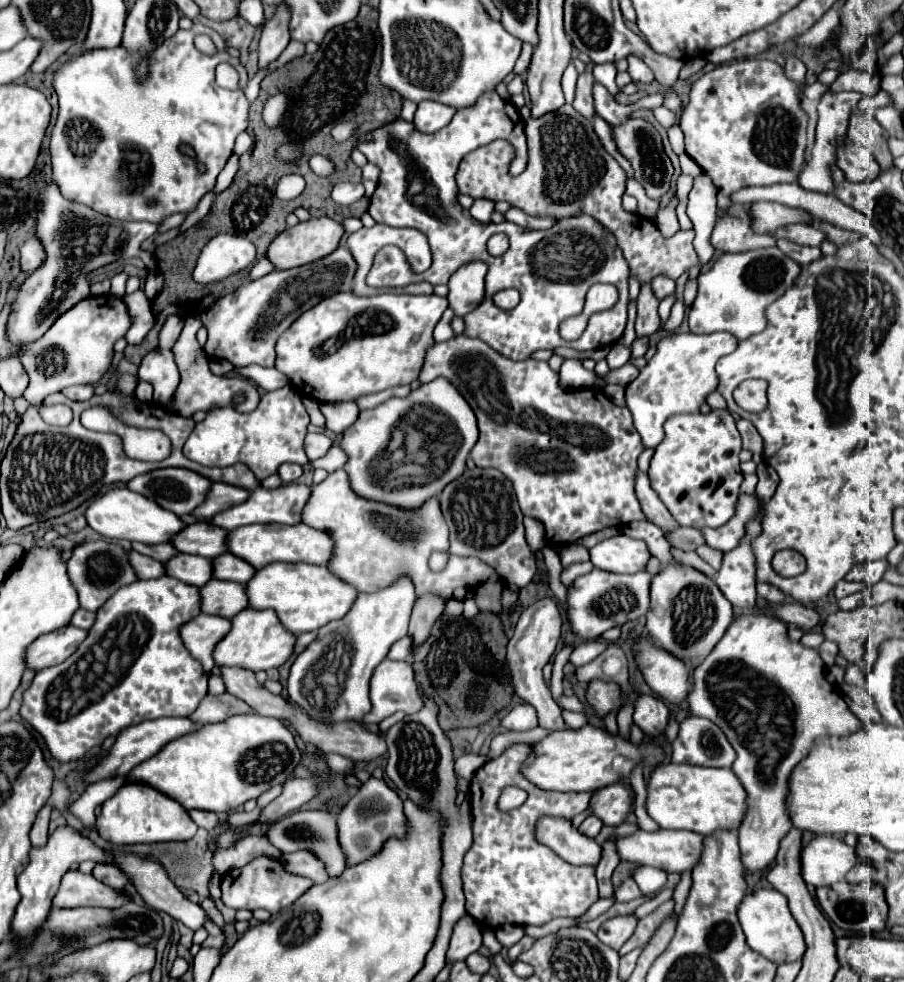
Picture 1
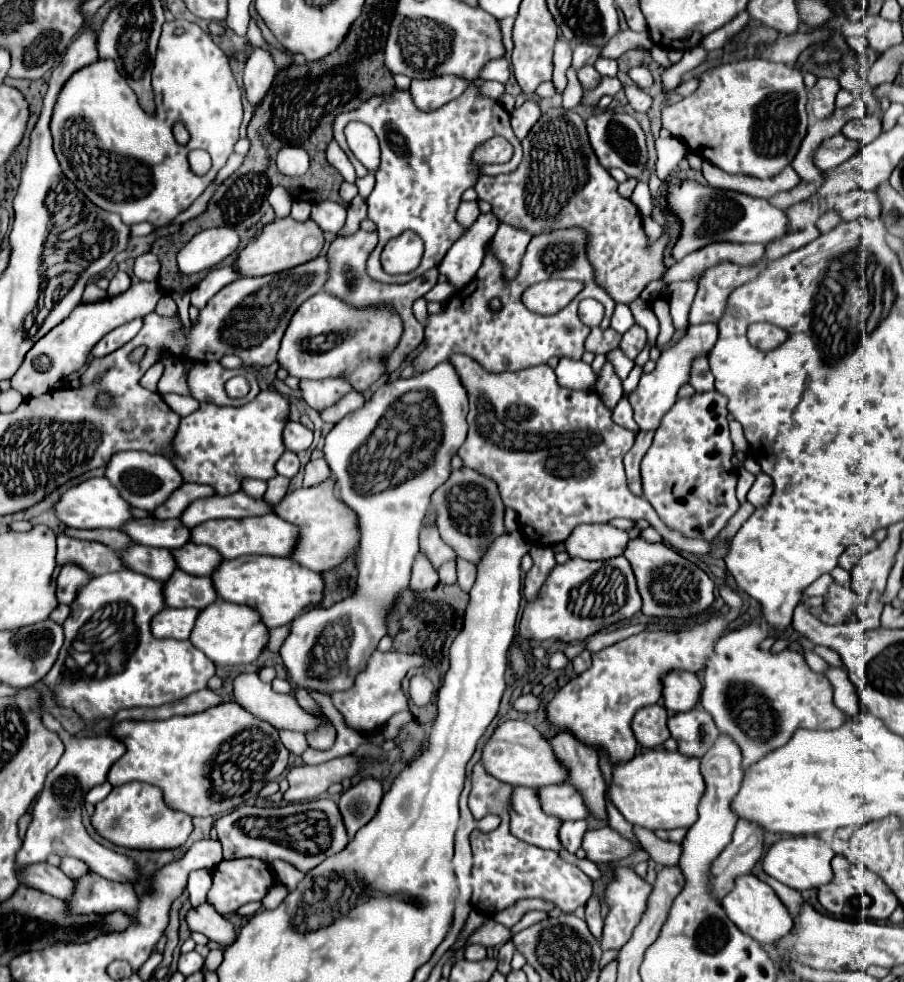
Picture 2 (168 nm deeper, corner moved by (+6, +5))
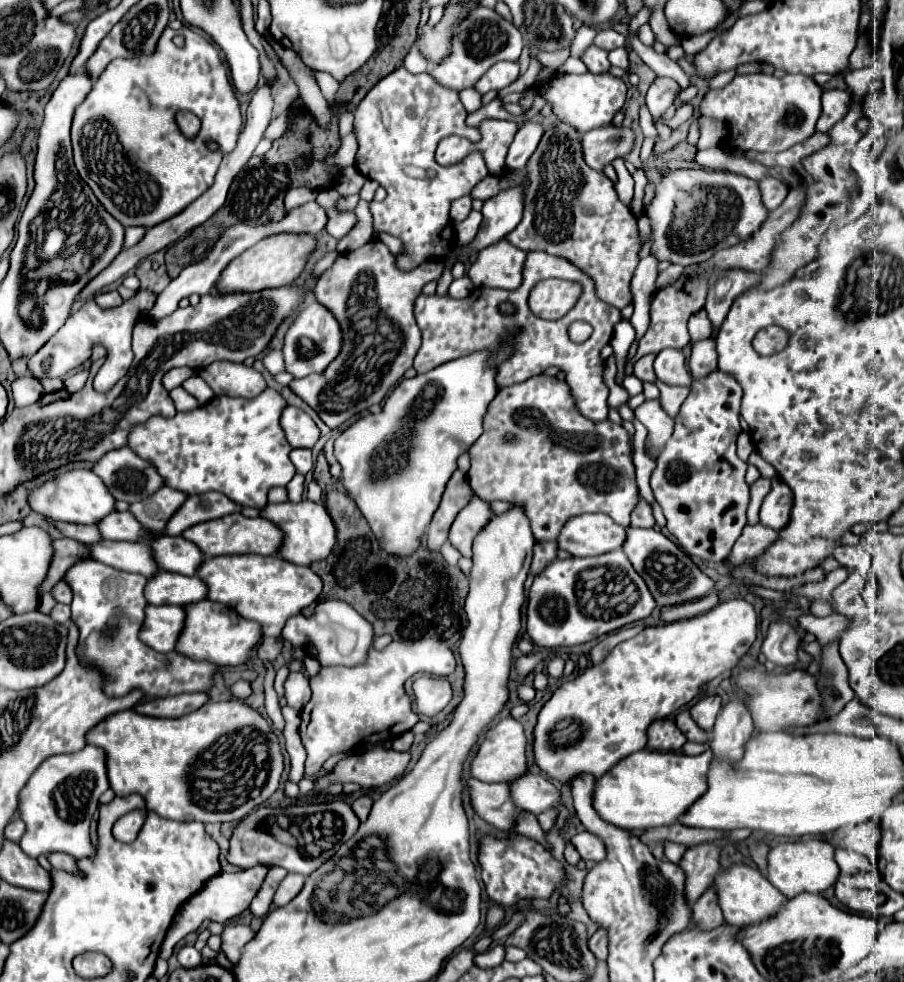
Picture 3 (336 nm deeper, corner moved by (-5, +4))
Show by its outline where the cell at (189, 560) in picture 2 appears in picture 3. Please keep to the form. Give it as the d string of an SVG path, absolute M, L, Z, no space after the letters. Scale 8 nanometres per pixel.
M160 536L152 544L154 558L158 558L160 570L176 574L196 574L198 562L204 560L204 554L182 536Z

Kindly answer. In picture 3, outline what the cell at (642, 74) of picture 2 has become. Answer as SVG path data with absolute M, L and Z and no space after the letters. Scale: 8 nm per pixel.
M656 78L646 94L646 106L654 118L662 116L668 106L672 106L676 94L680 92L680 86L672 78Z

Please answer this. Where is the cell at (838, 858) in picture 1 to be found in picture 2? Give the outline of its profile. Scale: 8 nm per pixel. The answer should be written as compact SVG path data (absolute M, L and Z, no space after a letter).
M803 835L803 837L787 837L769 847L769 851L763 855L761 867L767 875L781 881L783 885L805 891L805 889L817 889L819 885L825 885L831 881L831 859L835 857L833 849L827 841L815 837L815 835Z

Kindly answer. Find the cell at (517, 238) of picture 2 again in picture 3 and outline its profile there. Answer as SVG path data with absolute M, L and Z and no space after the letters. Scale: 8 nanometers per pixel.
M500 240L496 246L490 246L478 254L476 262L468 270L468 278L474 286L516 290L522 284L526 254L526 250L518 250L508 240Z

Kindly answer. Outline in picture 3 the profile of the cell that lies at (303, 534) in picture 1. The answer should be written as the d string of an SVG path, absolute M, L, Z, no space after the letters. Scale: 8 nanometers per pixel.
M230 514L218 520L202 522L192 528L188 528L184 534L190 542L194 542L206 558L210 556L226 556L226 554L262 554L262 556L272 556L278 554L282 542L284 542L284 532L270 520L266 518L246 518L242 514Z

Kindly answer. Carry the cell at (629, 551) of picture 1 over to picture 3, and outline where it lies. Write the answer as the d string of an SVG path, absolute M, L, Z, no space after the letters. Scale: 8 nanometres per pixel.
M582 514L576 518L570 518L566 522L566 526L562 528L560 536L558 536L558 546L566 552L570 552L572 556L598 556L598 554L606 554L610 550L618 550L622 548L626 542L626 528L618 526L610 516L606 514Z

